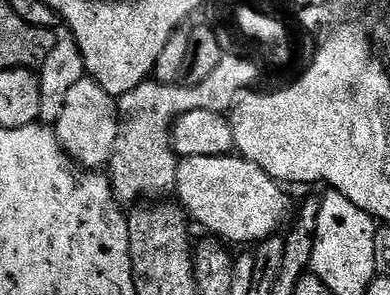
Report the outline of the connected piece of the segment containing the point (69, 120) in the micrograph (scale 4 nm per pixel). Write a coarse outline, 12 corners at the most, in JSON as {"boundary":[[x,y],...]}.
{"boundary":[[76,82],[56,131],[86,170],[105,169],[118,105],[104,86]]}

